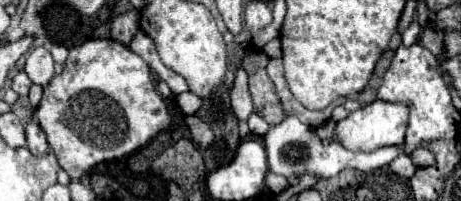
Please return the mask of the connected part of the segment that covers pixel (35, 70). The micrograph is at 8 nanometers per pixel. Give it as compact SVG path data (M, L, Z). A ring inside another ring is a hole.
M35 48L27 56L25 72L33 84L39 84L41 88L45 88L51 82L51 78L55 76L55 62L45 48Z

